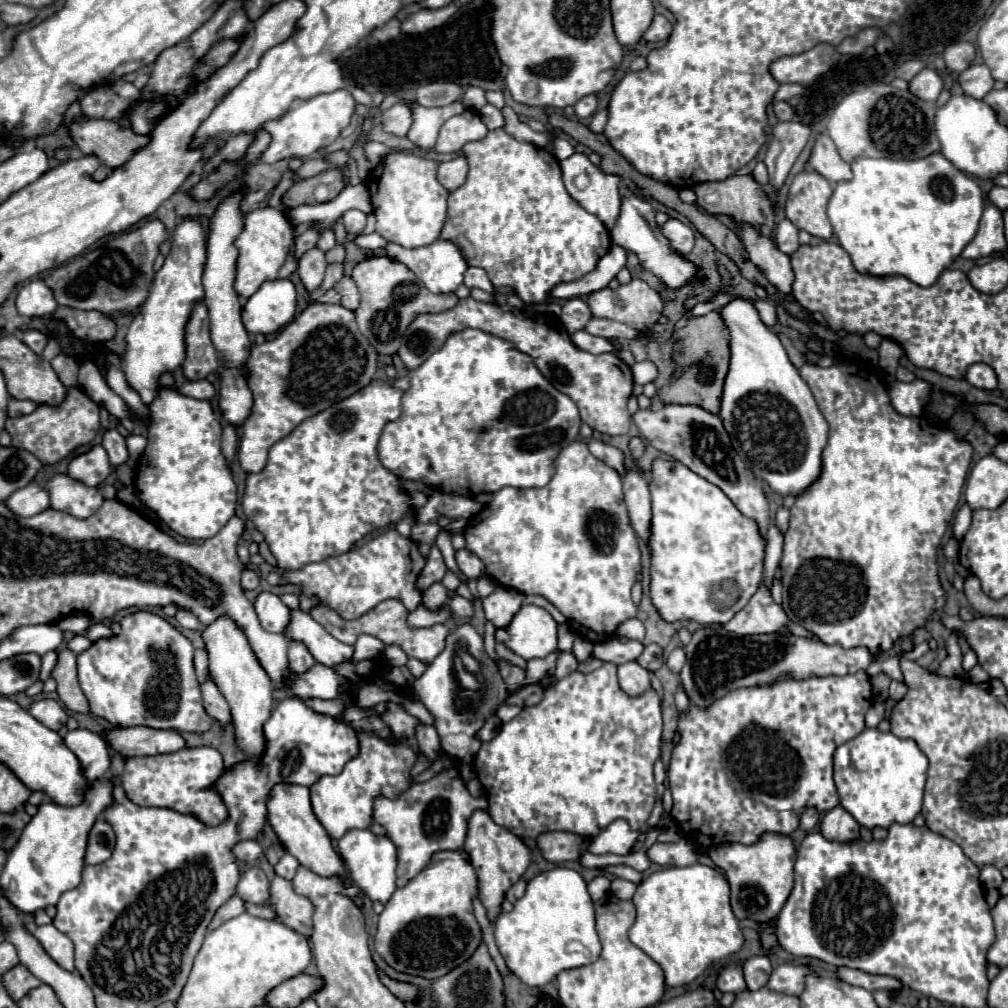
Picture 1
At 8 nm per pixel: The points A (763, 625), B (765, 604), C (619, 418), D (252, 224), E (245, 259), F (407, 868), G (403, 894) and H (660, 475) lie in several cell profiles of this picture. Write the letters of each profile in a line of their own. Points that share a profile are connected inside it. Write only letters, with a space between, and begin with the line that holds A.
A B
C
D E
F
G
H

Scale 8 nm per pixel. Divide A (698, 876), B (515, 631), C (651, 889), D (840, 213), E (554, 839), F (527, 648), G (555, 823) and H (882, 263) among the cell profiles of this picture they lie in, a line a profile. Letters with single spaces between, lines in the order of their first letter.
A C
B F
D H
E
G

